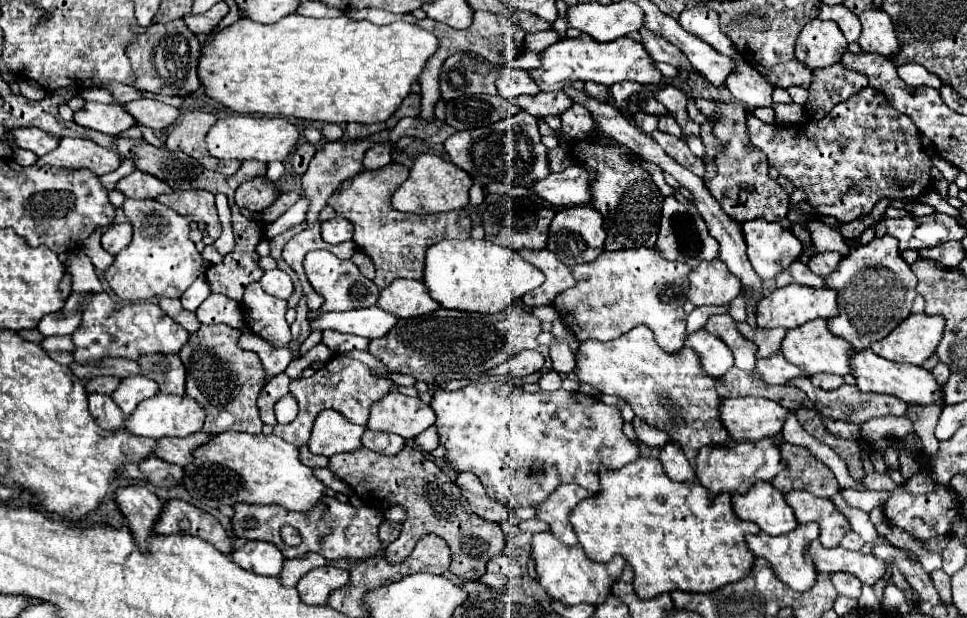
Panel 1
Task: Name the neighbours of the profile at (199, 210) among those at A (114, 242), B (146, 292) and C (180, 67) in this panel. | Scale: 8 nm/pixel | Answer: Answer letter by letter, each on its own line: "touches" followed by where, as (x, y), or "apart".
A: apart
B: touches (174, 211)
C: apart

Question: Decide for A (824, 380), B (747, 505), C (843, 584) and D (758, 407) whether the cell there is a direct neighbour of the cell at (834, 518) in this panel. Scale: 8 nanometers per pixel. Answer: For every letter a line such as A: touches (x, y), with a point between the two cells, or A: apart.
A: apart
B: touches (792, 509)
C: apart
D: apart

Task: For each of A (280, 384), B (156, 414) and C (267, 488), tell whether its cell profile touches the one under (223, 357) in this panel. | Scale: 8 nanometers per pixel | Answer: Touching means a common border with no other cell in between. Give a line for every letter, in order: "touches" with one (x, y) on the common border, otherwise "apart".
A: touches (257, 404)
B: touches (201, 406)
C: touches (238, 431)

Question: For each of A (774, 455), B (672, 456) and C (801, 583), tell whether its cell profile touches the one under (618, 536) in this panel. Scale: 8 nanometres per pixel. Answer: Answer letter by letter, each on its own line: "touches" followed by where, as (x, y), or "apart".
A: touches (711, 491)
B: touches (670, 477)
C: touches (748, 546)

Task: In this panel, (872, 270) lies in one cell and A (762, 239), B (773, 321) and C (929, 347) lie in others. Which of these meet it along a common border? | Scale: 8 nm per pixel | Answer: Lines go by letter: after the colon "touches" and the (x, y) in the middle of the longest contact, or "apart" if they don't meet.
A: apart
B: touches (836, 301)
C: touches (890, 332)

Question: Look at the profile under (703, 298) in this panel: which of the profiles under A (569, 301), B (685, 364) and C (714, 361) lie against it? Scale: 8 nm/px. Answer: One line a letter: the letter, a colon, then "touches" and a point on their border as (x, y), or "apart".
A: touches (689, 285)
B: apart
C: apart

